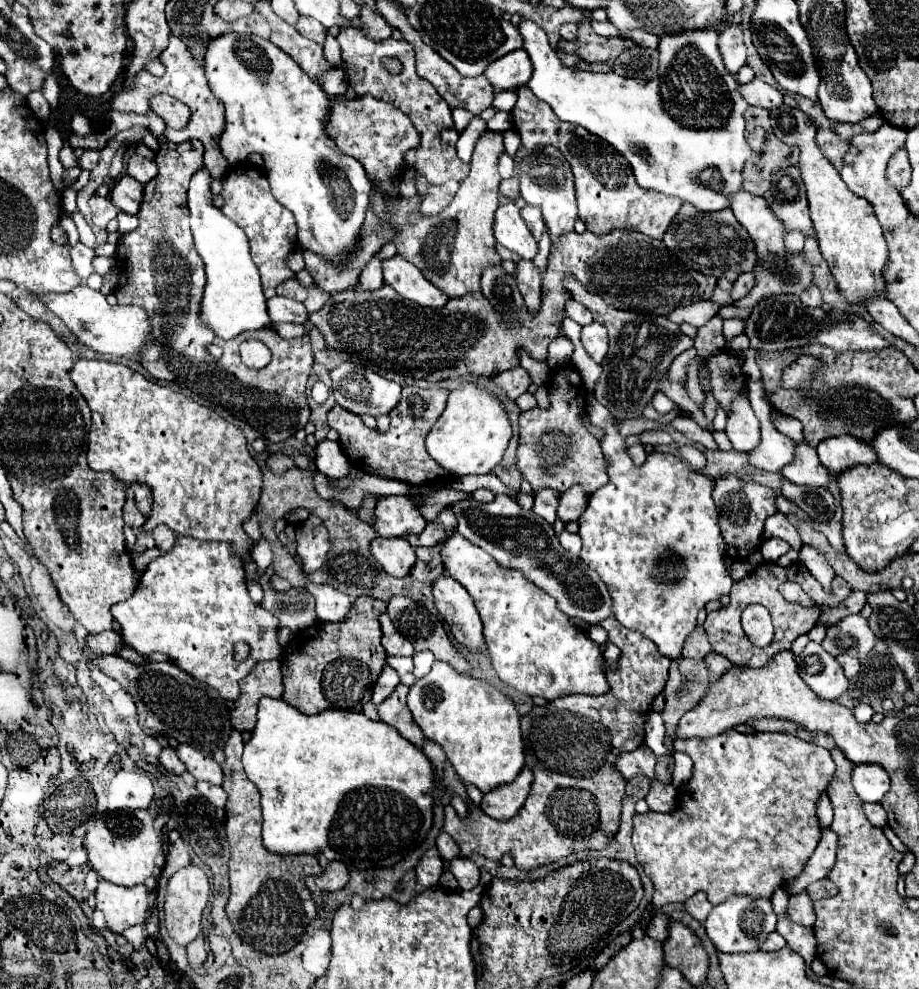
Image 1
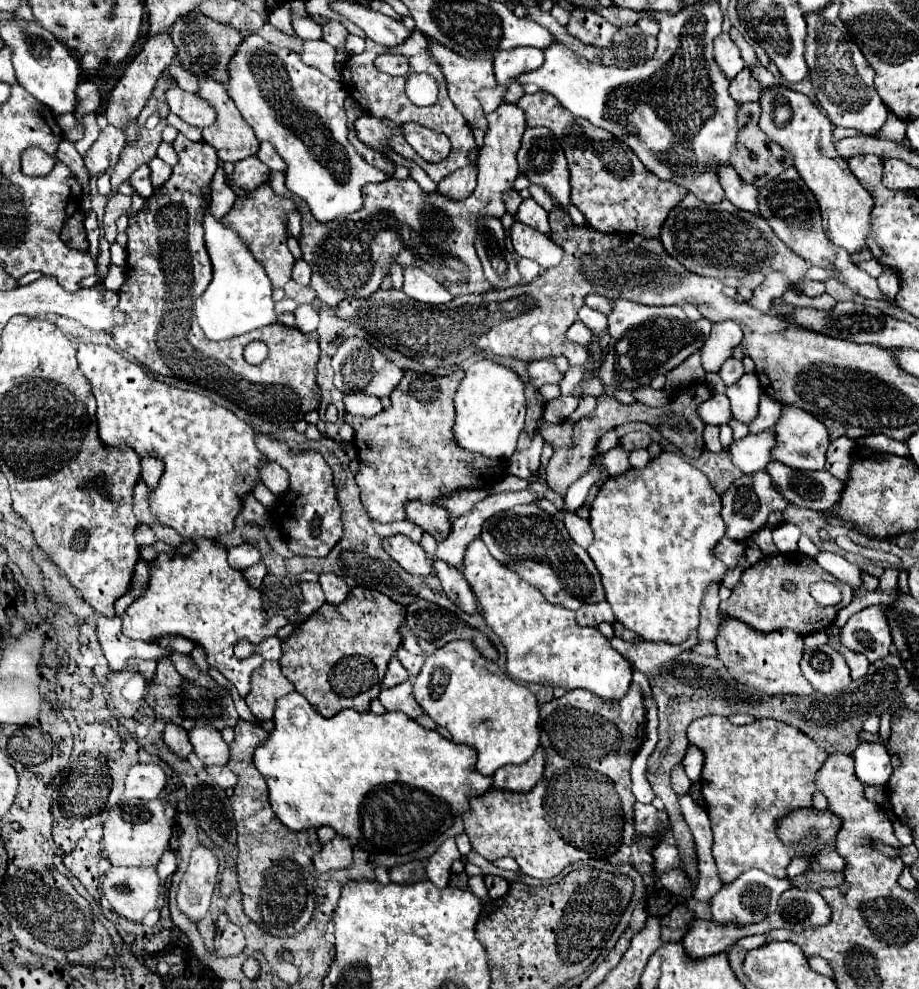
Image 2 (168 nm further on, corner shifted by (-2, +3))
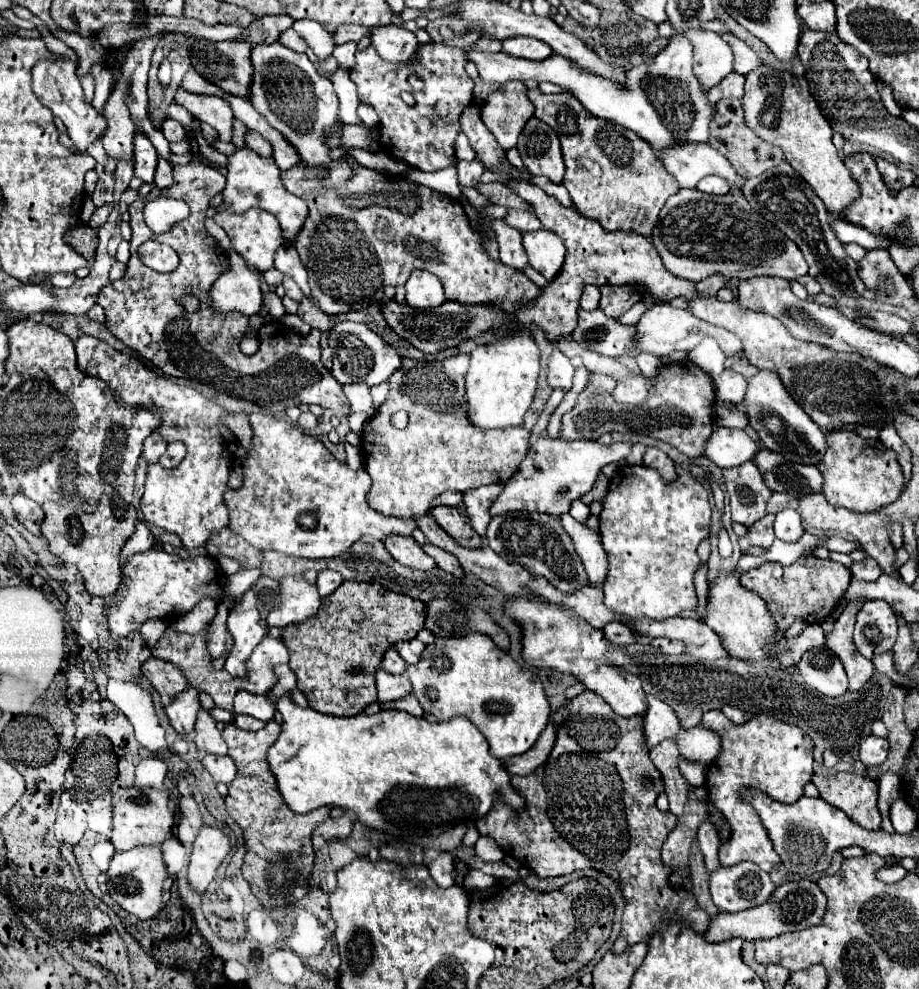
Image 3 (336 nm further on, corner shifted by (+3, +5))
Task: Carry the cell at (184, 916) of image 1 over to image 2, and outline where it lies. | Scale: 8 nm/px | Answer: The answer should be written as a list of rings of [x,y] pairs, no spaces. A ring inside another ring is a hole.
[[[198,845],[188,861],[188,869],[180,881],[178,887],[178,907],[192,923],[198,923],[206,917],[212,891],[216,887],[216,873],[218,873],[218,859],[216,855],[204,847]]]

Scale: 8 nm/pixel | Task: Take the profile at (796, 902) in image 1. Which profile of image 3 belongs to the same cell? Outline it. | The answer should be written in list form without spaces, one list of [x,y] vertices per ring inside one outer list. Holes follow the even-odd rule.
[[[809,879],[789,881],[789,883],[779,885],[771,893],[769,901],[765,901],[763,905],[757,905],[755,909],[747,909],[743,913],[719,913],[717,917],[711,919],[711,927],[705,933],[705,937],[713,943],[727,941],[733,937],[741,937],[741,939],[749,939],[749,941],[771,939],[781,933],[801,931],[801,929],[819,925],[825,915],[825,905],[827,905],[827,897],[815,881],[809,881]]]

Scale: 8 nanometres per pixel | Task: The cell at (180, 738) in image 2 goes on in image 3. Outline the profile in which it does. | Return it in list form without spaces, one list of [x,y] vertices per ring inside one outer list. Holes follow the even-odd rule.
[[[187,685],[187,689],[171,699],[171,703],[165,707],[165,713],[171,719],[171,725],[177,729],[177,733],[189,735],[195,725],[197,711],[201,709],[199,703],[199,689],[193,685]]]

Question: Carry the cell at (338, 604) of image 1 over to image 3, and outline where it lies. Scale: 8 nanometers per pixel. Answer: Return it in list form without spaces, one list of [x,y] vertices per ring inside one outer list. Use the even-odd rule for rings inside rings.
[[[325,569],[325,571],[321,571],[319,573],[319,577],[317,577],[317,587],[319,587],[319,595],[321,597],[327,597],[327,595],[331,595],[339,585],[343,583],[343,577],[341,577],[341,573],[337,573],[337,571],[331,571],[331,569]]]

